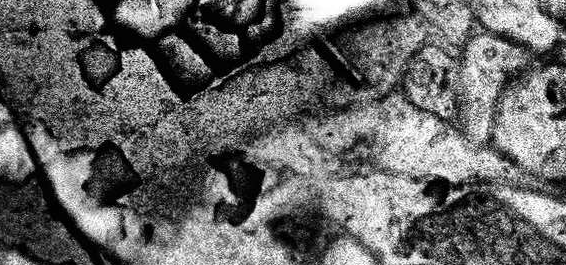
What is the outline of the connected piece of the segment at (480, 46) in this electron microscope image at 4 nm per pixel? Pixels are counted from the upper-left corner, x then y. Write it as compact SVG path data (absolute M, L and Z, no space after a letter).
M472 32L470 40L461 51L462 104L465 112L461 117L461 129L473 145L485 145L491 141L495 126L495 110L504 89L516 75L528 68L529 54L526 49L496 33Z

